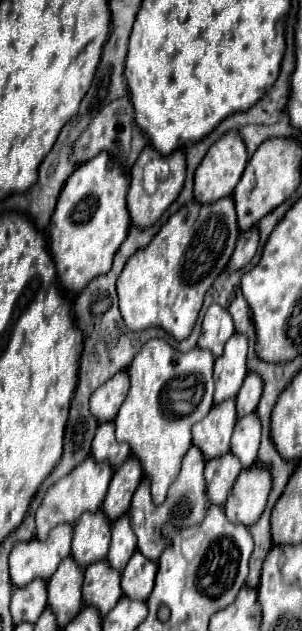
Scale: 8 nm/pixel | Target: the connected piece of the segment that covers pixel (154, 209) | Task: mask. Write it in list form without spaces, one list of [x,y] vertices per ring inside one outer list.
[[[146,146],[140,154],[140,160],[130,170],[130,190],[128,190],[128,212],[132,218],[132,224],[138,228],[148,228],[154,224],[162,212],[178,198],[182,184],[184,184],[184,174],[186,174],[186,158],[182,150],[174,150],[168,156],[168,166],[170,166],[170,176],[158,186],[154,194],[146,194],[142,188],[142,170],[144,166],[156,156],[152,146]]]

